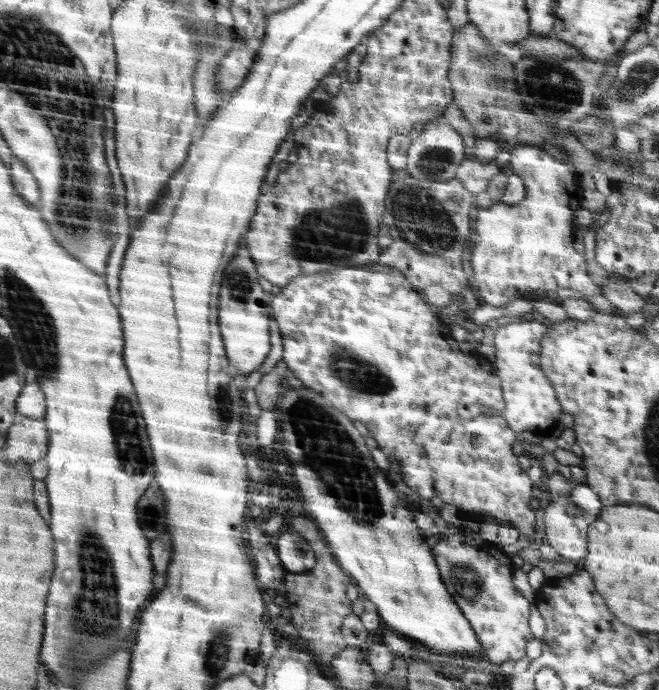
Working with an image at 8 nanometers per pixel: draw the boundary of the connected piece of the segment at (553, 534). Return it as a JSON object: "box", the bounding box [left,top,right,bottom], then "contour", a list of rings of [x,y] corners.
{"box":[544,498,591,560],"contour":[[[552,498],[544,510],[544,526],[547,543],[563,558],[578,560],[586,554],[586,530],[591,526],[586,522],[586,512],[578,508],[570,498]]]}

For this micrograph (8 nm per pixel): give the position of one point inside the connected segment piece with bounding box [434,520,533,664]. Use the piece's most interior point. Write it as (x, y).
(477, 575)

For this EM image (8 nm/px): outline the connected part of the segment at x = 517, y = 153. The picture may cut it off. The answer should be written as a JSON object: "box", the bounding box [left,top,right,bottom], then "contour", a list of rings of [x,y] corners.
{"box":[468,145,604,307],"contour":[[[518,145],[513,147],[509,153],[511,155],[508,165],[512,168],[512,172],[514,172],[518,178],[521,178],[522,182],[524,182],[524,186],[526,186],[526,197],[524,197],[524,200],[513,205],[503,205],[500,202],[496,202],[496,204],[491,207],[476,210],[474,222],[475,238],[472,240],[471,254],[468,258],[471,272],[470,287],[472,287],[472,292],[476,291],[476,294],[474,295],[476,298],[480,297],[484,304],[488,303],[496,307],[512,300],[522,298],[530,299],[536,295],[544,295],[548,290],[557,291],[561,294],[572,293],[577,296],[580,296],[581,294],[584,296],[604,296],[604,294],[602,294],[602,288],[600,286],[596,286],[596,284],[588,278],[588,274],[586,274],[586,262],[584,262],[584,256],[582,256],[582,254],[578,254],[578,252],[576,252],[576,248],[574,248],[574,244],[572,244],[572,234],[574,234],[574,224],[572,224],[572,220],[574,220],[576,210],[580,210],[580,208],[582,208],[582,200],[584,200],[583,194],[586,194],[586,186],[582,186],[582,171],[579,169],[574,170],[574,166],[570,166],[570,162],[562,162],[562,158],[555,158],[554,154],[546,153],[546,150],[542,149],[541,146]]]}

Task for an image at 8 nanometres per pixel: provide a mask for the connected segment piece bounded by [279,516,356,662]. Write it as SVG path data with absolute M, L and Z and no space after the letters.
M296 516L288 530L296 530L314 546L314 552L318 554L317 564L312 570L302 573L286 572L279 598L289 609L289 619L302 638L295 641L301 641L302 646L318 658L318 661L332 661L348 645L340 627L346 614L350 614L350 600L346 598L346 590L350 586L356 586L356 581L351 576L346 576L344 569L336 564L332 549L328 548L327 541L322 538L323 535L318 532L312 520Z

